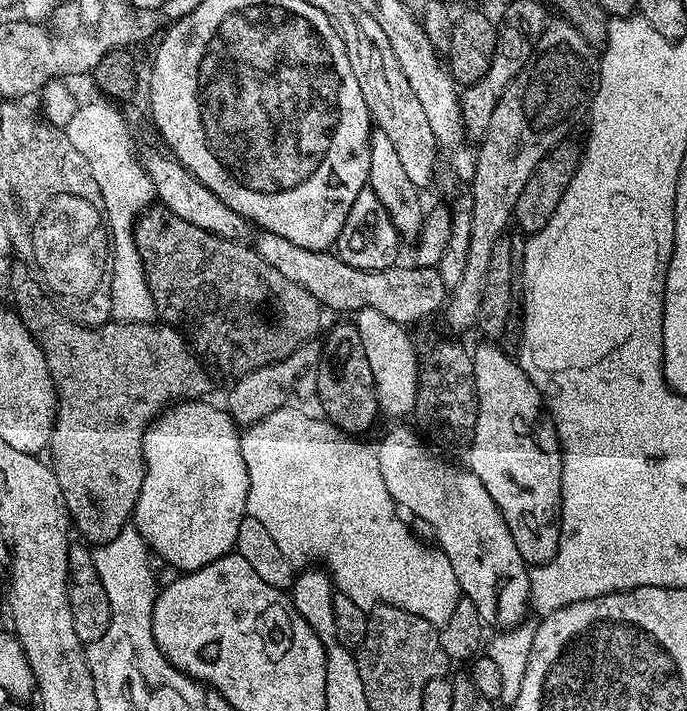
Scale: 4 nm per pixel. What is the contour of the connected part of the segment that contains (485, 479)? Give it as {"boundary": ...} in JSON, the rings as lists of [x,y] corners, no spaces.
{"boundary":[[[480,343],[484,344],[472,352],[478,422],[466,452],[466,464],[482,478],[482,486],[494,498],[494,506],[502,510],[502,518],[506,518],[506,526],[514,534],[514,546],[518,546],[525,564],[550,563],[559,548],[564,462],[556,421],[519,363],[496,345],[499,343]]]}

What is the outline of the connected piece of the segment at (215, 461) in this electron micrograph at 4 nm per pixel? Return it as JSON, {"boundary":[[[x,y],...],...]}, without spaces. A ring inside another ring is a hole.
{"boundary":[[[185,400],[183,403],[173,403],[163,409],[144,432],[144,485],[138,494],[138,502],[134,513],[134,527],[144,539],[144,543],[148,545],[153,557],[161,556],[165,560],[163,563],[167,567],[175,568],[181,573],[193,572],[218,558],[229,555],[236,546],[238,526],[242,526],[244,517],[248,515],[248,507],[246,506],[248,475],[246,474],[246,462],[242,458],[242,446],[240,445],[241,429],[223,407],[215,408],[212,404],[204,403],[208,402]]]}

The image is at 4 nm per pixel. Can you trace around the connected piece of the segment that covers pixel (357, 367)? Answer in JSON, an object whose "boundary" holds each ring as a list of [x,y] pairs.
{"boundary":[[[355,323],[340,324],[332,332],[328,344],[336,348],[332,357],[321,359],[318,370],[318,386],[315,399],[320,400],[319,411],[323,413],[329,424],[339,428],[345,434],[368,432],[381,415],[380,403],[376,397],[374,373],[370,370],[370,362],[366,359],[366,350],[362,350],[362,338],[358,338]]]}

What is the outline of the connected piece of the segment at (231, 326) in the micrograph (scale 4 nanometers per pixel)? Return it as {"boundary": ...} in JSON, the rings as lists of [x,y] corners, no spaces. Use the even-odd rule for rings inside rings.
{"boundary":[[[163,206],[149,207],[136,221],[134,231],[157,317],[163,323],[180,329],[222,371],[243,374],[278,362],[309,343],[319,330],[321,303],[297,282],[290,282],[289,278],[264,262],[255,247],[248,245],[247,248],[240,240],[227,240],[193,226],[186,222],[186,218],[178,218],[178,214]]]}

